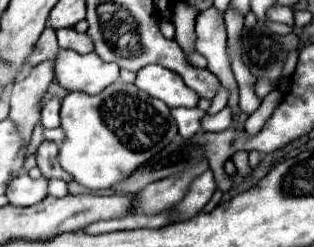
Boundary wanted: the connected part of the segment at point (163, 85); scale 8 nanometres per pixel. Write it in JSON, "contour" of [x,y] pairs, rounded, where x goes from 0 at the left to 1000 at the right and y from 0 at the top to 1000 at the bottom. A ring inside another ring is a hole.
{"contour":[[[465,263],[439,287],[439,312],[427,344],[484,393],[503,393],[510,409],[529,409],[529,425],[548,433],[624,433],[631,385],[592,352],[580,312],[548,296],[541,279],[516,263]]]}

